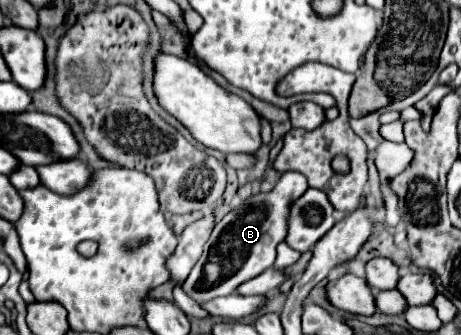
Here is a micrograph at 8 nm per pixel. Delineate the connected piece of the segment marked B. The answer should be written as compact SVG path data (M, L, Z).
M284 172L276 182L274 190L264 194L254 194L232 212L228 212L212 230L208 244L204 246L204 254L192 268L188 280L182 284L182 290L196 302L206 304L214 298L234 294L240 284L260 276L266 268L270 268L276 260L276 246L286 236L286 216L288 204L296 200L296 196L304 194L308 188L308 180L300 172Z

